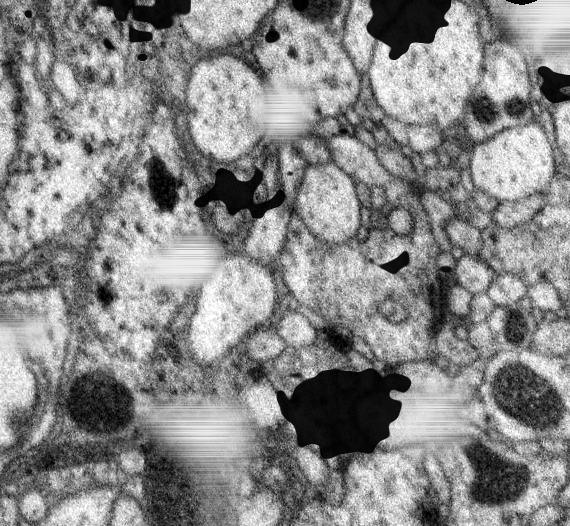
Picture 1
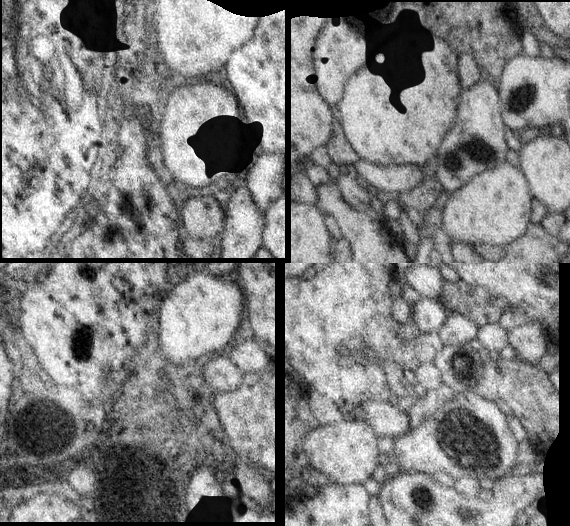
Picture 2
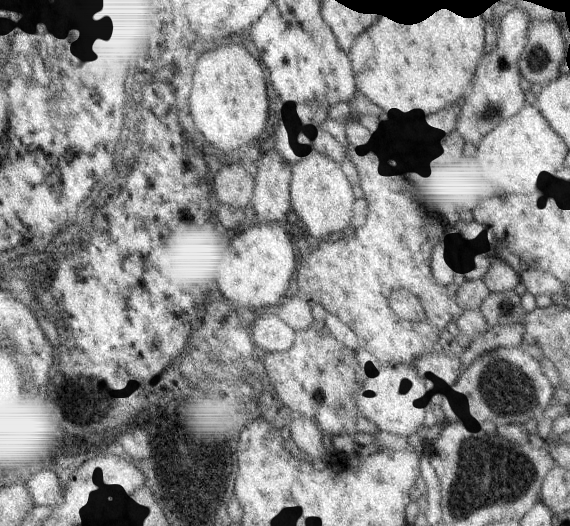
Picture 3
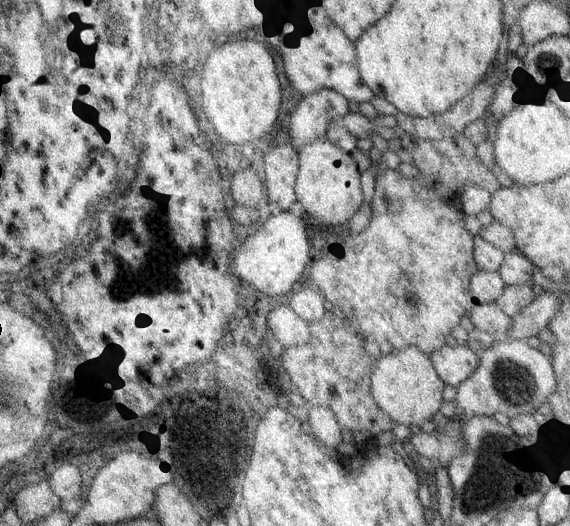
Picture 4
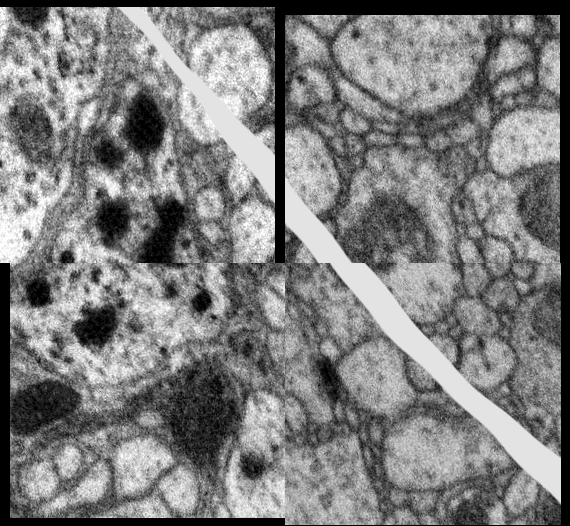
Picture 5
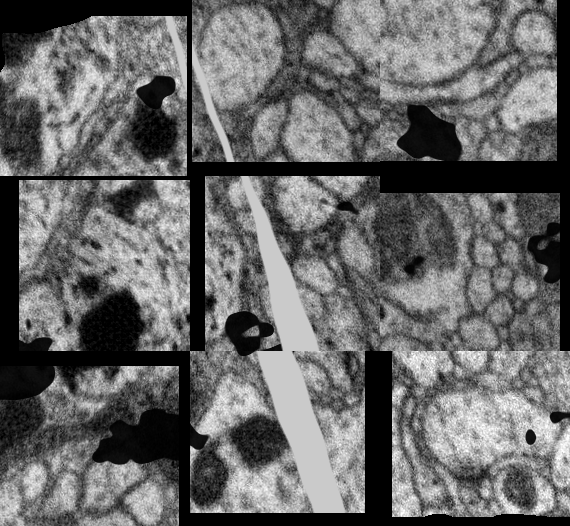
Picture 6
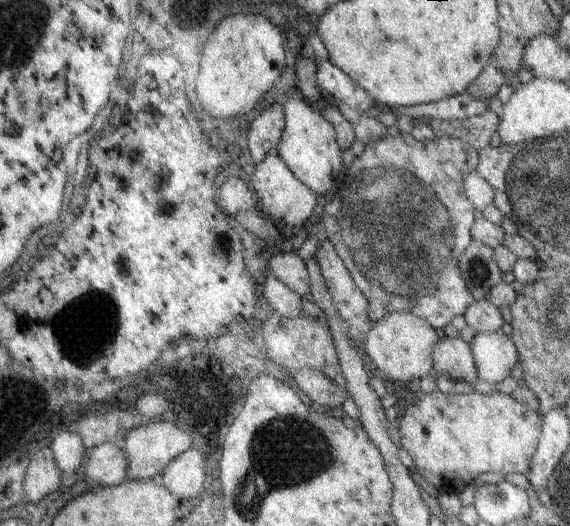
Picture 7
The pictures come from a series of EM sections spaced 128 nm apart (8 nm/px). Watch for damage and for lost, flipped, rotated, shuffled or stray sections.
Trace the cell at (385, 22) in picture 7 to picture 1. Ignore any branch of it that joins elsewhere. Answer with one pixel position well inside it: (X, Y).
(423, 67)

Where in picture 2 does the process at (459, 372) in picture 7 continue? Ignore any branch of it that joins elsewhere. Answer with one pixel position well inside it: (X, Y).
(387, 421)

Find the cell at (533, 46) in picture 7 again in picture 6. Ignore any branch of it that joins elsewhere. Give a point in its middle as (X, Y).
(534, 32)

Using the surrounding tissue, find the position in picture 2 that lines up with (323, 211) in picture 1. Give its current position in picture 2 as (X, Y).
(296, 253)

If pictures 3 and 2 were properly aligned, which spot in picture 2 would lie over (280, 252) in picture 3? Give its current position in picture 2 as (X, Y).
(235, 286)

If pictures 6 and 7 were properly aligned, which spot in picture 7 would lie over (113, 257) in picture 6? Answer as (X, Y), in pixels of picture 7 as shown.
(104, 250)

